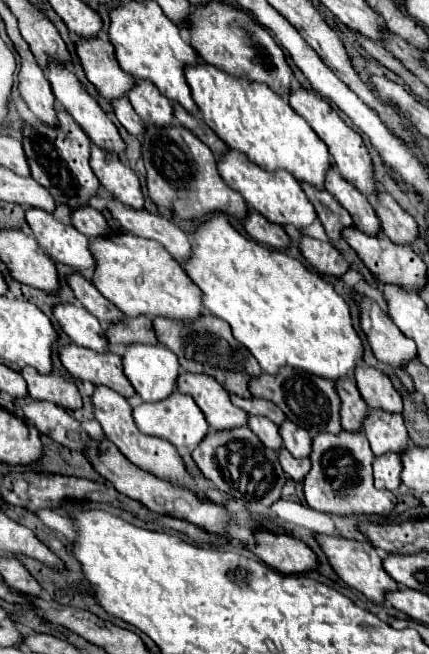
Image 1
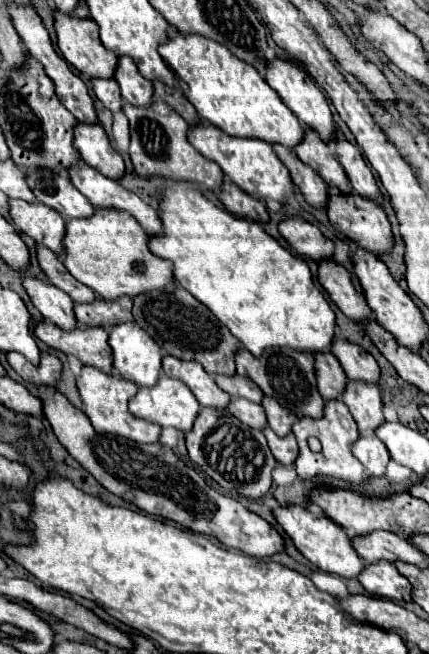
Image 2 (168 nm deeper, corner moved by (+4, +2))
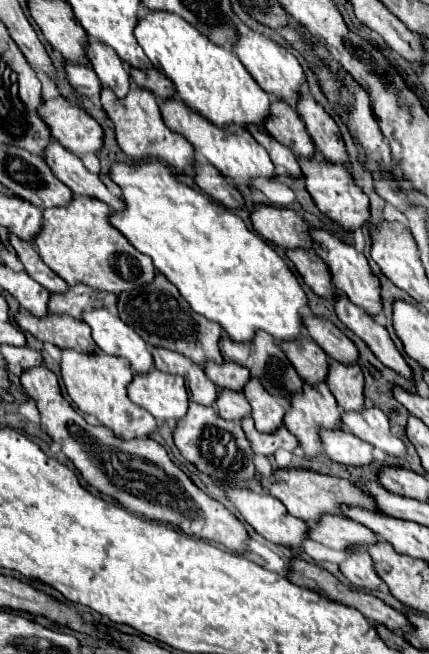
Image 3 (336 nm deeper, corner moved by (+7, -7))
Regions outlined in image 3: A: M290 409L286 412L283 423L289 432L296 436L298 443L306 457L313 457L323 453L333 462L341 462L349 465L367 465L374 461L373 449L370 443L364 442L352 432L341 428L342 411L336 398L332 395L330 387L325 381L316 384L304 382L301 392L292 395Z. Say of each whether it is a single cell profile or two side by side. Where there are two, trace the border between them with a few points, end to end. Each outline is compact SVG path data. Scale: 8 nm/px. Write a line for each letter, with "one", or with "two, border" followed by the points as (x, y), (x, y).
A: two, border (340, 427), (322, 428), (319, 431), (322, 452)

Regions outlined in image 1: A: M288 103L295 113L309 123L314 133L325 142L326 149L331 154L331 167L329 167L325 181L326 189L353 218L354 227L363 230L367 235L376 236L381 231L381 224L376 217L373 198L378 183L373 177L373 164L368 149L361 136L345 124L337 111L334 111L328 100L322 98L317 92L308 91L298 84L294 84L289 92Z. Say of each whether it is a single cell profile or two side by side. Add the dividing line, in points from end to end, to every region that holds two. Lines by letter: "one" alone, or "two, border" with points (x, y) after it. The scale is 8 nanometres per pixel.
A: two, border (332, 163), (336, 170), (350, 184), (372, 199)

